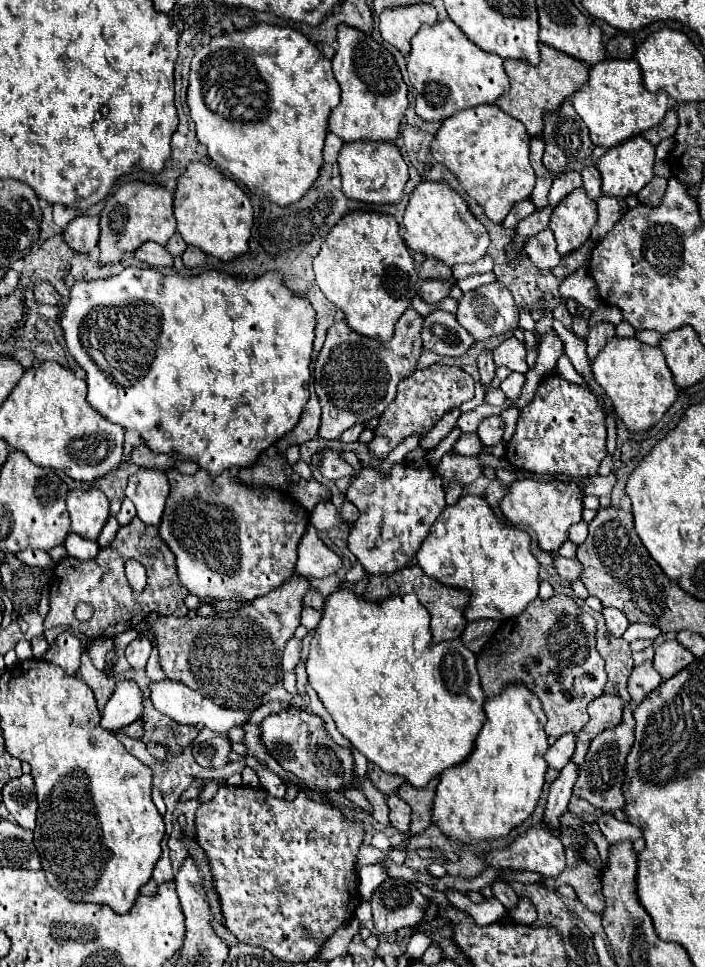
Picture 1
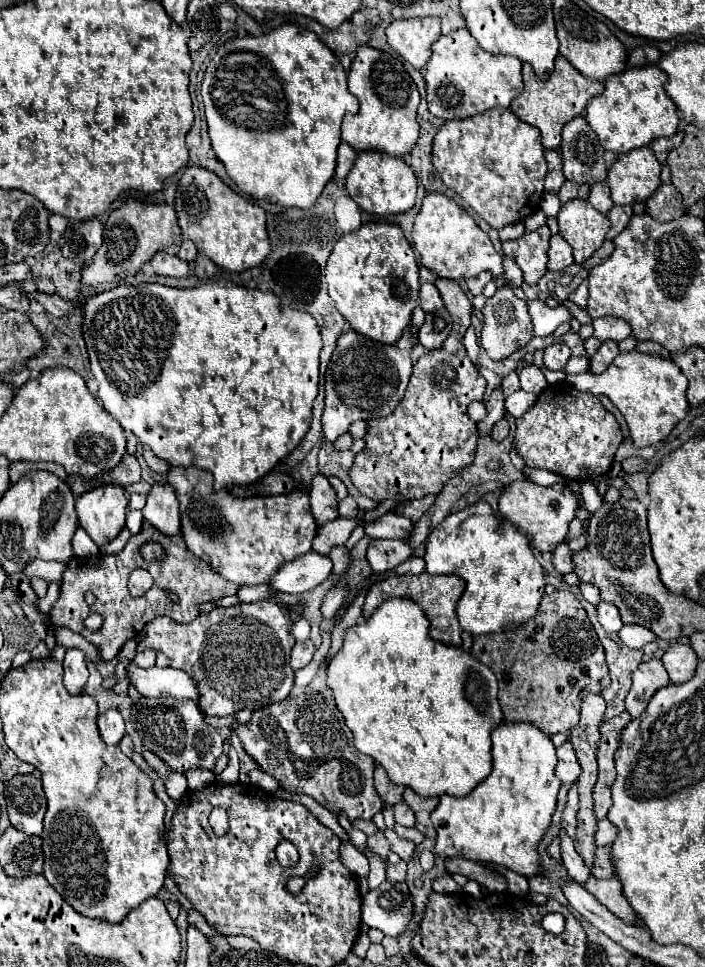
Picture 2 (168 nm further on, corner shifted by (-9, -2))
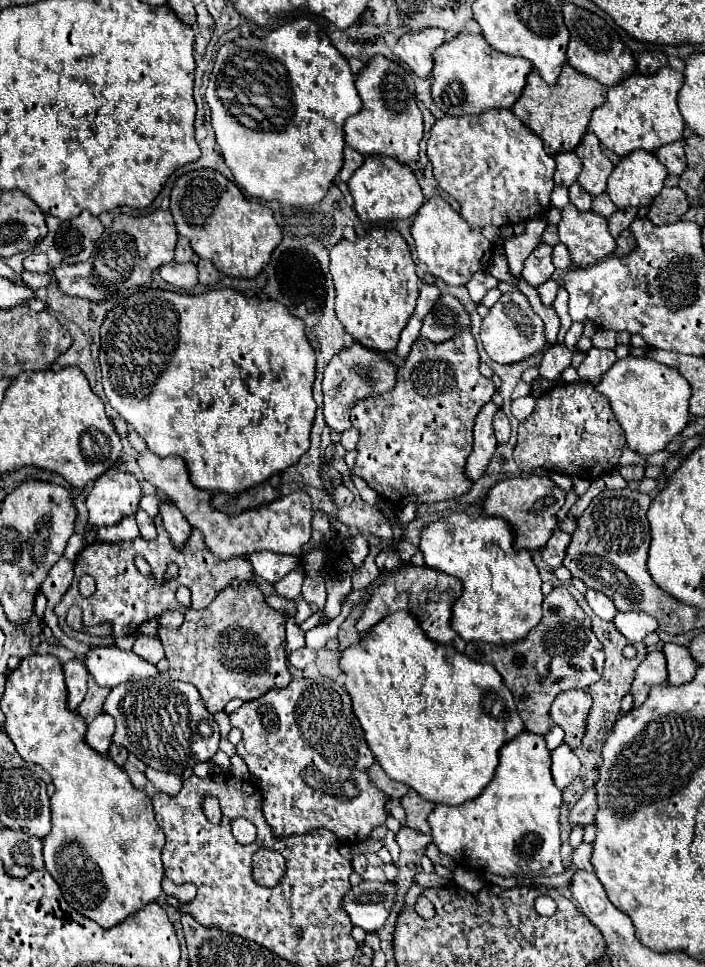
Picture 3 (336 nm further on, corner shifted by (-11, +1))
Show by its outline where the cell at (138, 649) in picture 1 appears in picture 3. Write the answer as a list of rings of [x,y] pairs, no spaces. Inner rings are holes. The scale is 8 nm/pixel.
[[[136,637],[132,651],[150,663],[158,663],[164,657],[164,649],[160,641],[152,641],[152,637]]]

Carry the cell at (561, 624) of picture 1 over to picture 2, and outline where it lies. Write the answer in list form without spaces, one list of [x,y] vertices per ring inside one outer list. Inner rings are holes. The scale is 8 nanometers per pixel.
[[[554,590],[540,600],[536,616],[520,630],[502,634],[484,634],[474,638],[472,654],[486,664],[500,682],[498,700],[506,722],[530,722],[540,728],[546,736],[568,732],[578,722],[578,704],[586,694],[600,694],[610,684],[608,666],[604,660],[604,648],[582,608],[582,604],[568,590]]]

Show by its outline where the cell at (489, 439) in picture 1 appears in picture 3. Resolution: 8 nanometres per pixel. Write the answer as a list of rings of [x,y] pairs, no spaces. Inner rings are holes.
[[[498,411],[494,417],[494,433],[496,433],[498,443],[506,443],[510,437],[510,421],[504,415],[504,411]]]

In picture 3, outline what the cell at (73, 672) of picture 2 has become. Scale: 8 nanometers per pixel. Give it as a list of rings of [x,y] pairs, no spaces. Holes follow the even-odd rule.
[[[70,659],[68,663],[64,663],[64,677],[68,687],[68,707],[76,709],[86,695],[88,669],[84,669],[84,663],[80,659]]]

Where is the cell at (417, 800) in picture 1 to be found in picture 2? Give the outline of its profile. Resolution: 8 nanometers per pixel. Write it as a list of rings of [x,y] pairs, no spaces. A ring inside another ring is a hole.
[[[410,788],[404,790],[404,802],[414,810],[416,814],[416,828],[426,836],[434,840],[434,826],[430,824],[430,814],[438,806],[438,798],[422,798],[414,794]]]

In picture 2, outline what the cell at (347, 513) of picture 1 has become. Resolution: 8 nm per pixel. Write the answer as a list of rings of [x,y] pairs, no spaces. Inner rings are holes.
[[[346,496],[344,500],[338,502],[338,514],[342,518],[354,518],[358,514],[358,506],[356,506],[356,500],[352,496]]]

